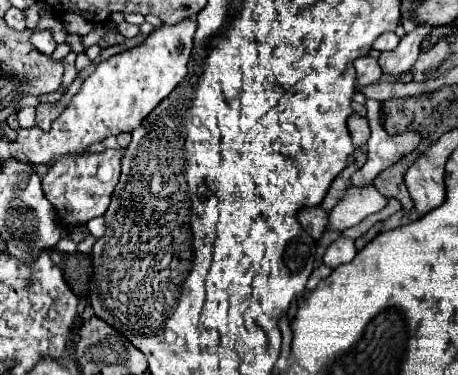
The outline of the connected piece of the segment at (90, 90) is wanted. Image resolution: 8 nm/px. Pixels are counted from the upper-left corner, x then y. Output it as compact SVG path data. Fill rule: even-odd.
M184 18L174 26L162 24L154 28L140 46L100 62L84 80L78 94L72 96L66 110L52 122L50 132L42 132L36 126L18 130L16 142L22 154L32 164L52 164L66 154L84 154L86 146L100 142L110 134L132 132L186 76L194 32L194 20Z

